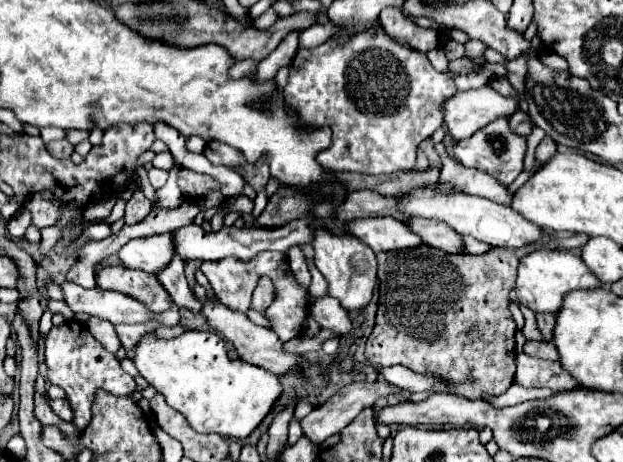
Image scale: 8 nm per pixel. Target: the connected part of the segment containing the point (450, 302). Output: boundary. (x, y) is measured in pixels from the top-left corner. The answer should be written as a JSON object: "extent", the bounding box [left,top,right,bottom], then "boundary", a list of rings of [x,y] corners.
{"extent":[365,246,531,400],"boundary":[[[429,246],[413,250],[381,252],[379,258],[379,310],[375,328],[365,346],[365,358],[371,366],[401,364],[413,372],[429,374],[443,372],[443,378],[455,384],[455,392],[463,398],[479,400],[483,394],[499,396],[511,384],[515,376],[515,322],[509,312],[509,292],[515,288],[517,256],[529,254],[531,246],[517,250],[493,248],[487,254],[447,254]]]}

